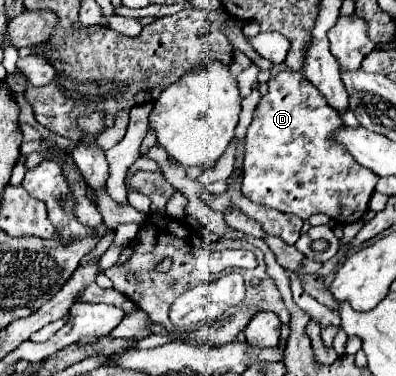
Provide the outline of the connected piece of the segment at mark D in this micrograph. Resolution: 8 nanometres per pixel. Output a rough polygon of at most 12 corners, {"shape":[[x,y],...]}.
{"shape":[[304,74],[270,76],[242,194],[342,226],[378,176],[330,138],[344,122]]}

